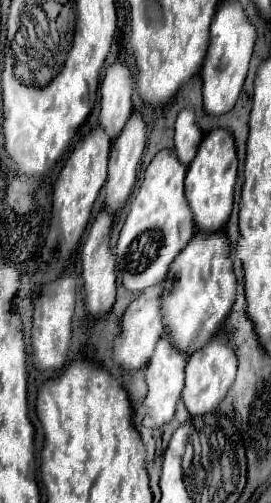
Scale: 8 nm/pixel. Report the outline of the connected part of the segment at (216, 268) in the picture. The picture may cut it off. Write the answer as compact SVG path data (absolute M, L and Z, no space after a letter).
M197 232L169 266L169 274L163 282L161 312L167 334L173 334L173 342L177 342L187 354L199 350L209 338L213 338L213 334L217 334L235 302L237 280L229 250L229 238L225 232Z

